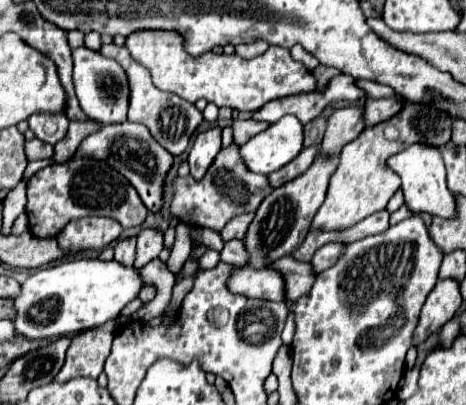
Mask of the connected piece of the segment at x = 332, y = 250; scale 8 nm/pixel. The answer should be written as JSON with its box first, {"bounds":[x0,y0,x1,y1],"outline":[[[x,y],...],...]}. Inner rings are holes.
{"bounds":[311,244,345,274],"outline":[[[327,244],[323,248],[319,248],[311,260],[313,266],[313,274],[321,274],[325,268],[333,266],[333,262],[337,262],[337,256],[341,256],[341,250],[345,250],[343,244]]]}

